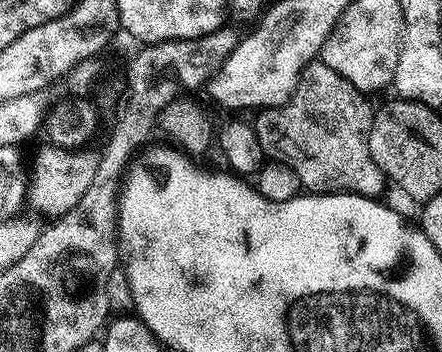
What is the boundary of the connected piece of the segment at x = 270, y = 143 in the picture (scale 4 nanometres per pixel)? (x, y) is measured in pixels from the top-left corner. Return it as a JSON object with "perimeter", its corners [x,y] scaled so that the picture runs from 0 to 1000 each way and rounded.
{"perimeter":[[[713,170],[686,193],[652,290],[633,304],[595,310],[581,327],[586,335],[572,338],[570,355],[595,440],[661,477],[686,543],[704,551],[812,551],[826,563],[853,565],[862,554],[855,548],[878,528],[878,509],[851,455],[842,455],[828,406],[842,332],[842,301],[828,290],[835,290],[830,270],[812,264],[726,170]]]}

